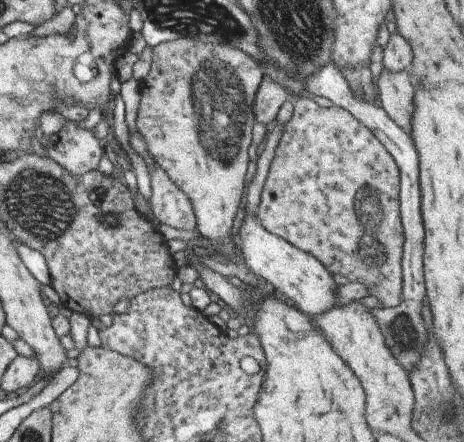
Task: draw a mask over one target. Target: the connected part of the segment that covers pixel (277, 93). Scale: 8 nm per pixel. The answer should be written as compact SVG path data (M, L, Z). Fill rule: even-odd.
M263 73L252 101L252 117L255 123L269 125L275 119L277 110L285 101L288 93Z

